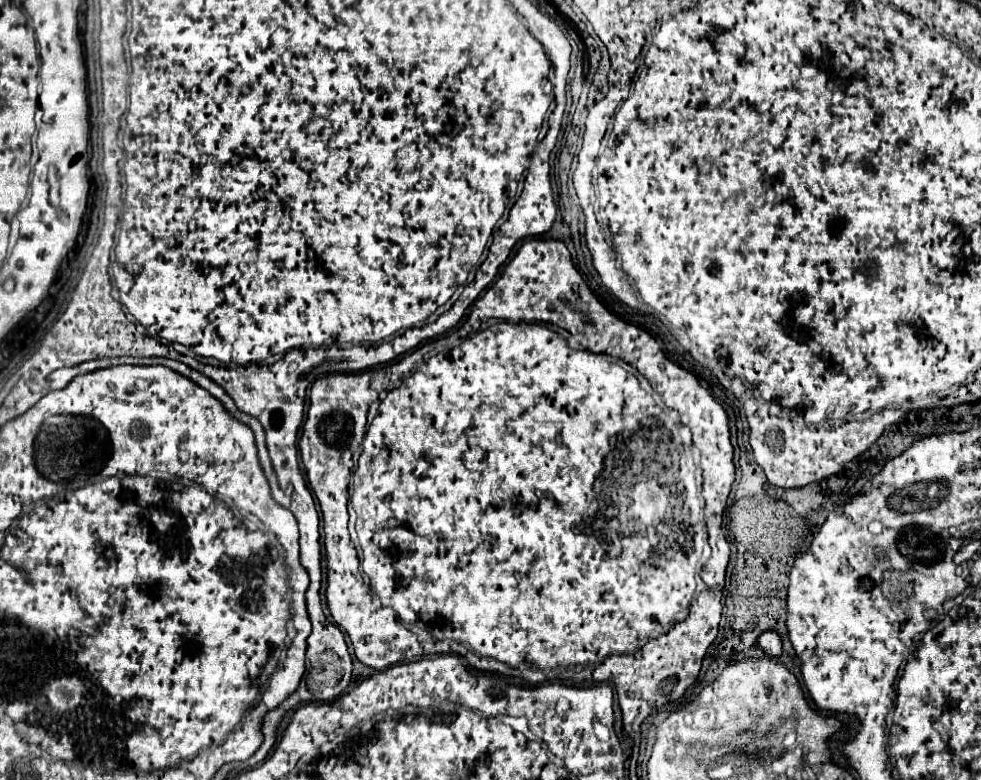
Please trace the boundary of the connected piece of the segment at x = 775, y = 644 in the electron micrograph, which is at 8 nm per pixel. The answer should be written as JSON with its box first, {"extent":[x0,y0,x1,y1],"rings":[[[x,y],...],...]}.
{"extent":[758,631,782,657],"rings":[[[766,631],[758,637],[758,645],[764,649],[764,653],[768,657],[780,657],[782,655],[782,643],[780,637],[776,635],[776,631]]]}

